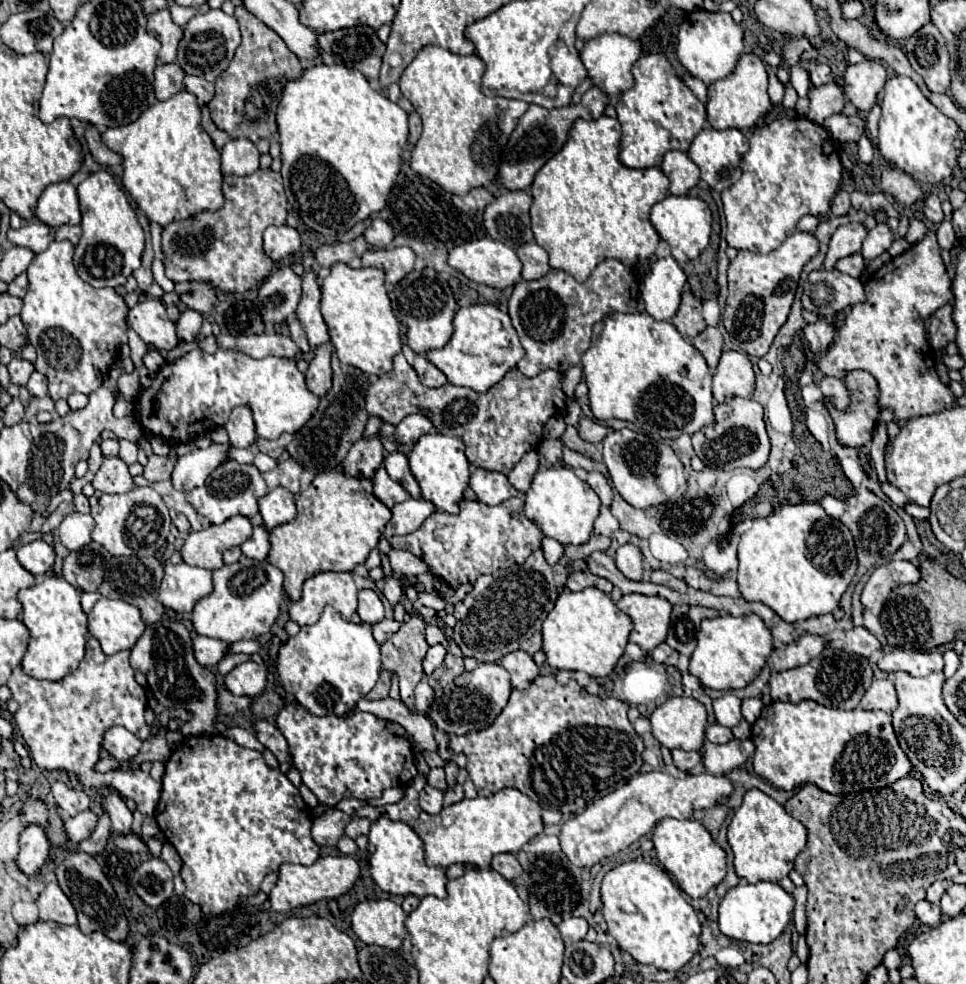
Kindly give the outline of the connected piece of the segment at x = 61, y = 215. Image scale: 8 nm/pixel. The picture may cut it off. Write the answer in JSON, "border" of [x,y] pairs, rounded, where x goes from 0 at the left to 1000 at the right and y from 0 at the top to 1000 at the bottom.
{"border":[[[72,184],[54,186],[41,198],[37,221],[41,227],[52,231],[83,229],[83,210],[79,190]]]}

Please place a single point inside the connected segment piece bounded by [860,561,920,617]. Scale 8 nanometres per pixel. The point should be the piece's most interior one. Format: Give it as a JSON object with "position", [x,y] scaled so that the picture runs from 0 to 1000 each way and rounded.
{"position":[915,588]}

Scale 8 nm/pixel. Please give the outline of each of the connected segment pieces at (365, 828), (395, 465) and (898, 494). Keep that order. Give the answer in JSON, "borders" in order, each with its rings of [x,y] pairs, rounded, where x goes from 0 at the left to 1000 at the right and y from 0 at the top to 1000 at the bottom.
{"borders":[[[[377,830],[364,832],[364,834],[358,838],[358,849],[360,849],[362,853],[369,853],[369,851],[373,851],[373,849],[381,849],[381,845],[383,845],[383,834],[377,832]]],[[[414,458],[402,460],[402,462],[398,464],[398,475],[400,475],[402,483],[424,501],[424,505],[429,505],[429,507],[435,507],[435,505],[437,505],[437,503],[435,503],[435,495],[433,495],[429,483],[424,481],[422,466],[420,466],[418,460],[414,460]]],[[[920,490],[911,491],[911,494],[916,503],[931,515],[935,516],[936,513],[941,510],[940,507],[938,507],[938,504]]]]}

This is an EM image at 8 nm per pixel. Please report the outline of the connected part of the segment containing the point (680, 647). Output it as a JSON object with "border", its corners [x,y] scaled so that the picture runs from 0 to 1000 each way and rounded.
{"border":[[[698,615],[689,653],[696,660],[700,660],[704,666],[716,666],[718,655],[720,655],[720,645],[725,639],[725,631],[731,627],[743,627],[743,621],[731,619],[731,617]]]}

